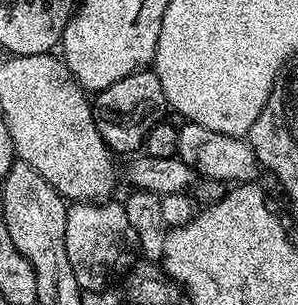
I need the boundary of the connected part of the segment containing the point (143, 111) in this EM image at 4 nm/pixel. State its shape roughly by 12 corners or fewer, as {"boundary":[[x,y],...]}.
{"boundary":[[149,68],[93,98],[94,122],[118,155],[137,154],[168,112]]}

